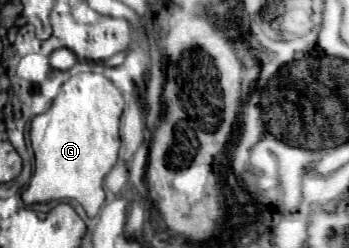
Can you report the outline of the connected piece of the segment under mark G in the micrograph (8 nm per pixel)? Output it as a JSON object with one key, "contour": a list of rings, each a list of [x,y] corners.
{"contour":[[[81,72],[71,76],[63,86],[57,98],[53,98],[51,108],[45,114],[39,114],[31,120],[31,146],[35,152],[35,170],[33,176],[27,184],[27,190],[23,190],[21,198],[25,204],[33,202],[49,202],[49,200],[77,200],[89,218],[93,218],[103,200],[103,178],[105,174],[115,166],[117,162],[117,152],[119,152],[119,116],[123,112],[123,96],[119,88],[105,78],[103,74],[97,72]]]}

